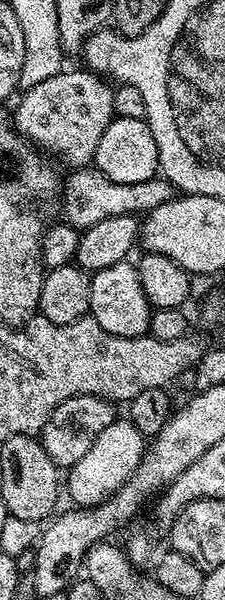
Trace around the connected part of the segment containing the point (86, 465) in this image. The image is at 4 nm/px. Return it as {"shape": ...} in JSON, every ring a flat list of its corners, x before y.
{"shape":[[115,418,114,423,108,425,108,429,100,433,100,437,96,437,92,449,88,449,88,453,84,453,84,457,80,457,80,461,76,461,74,466,69,468,67,475,70,476,67,479,65,476,64,487,65,490,66,487,70,490,70,499,74,502,71,504,84,508,98,507,105,503,136,473,147,446,147,436,142,435,140,429,130,423,129,418]]}

